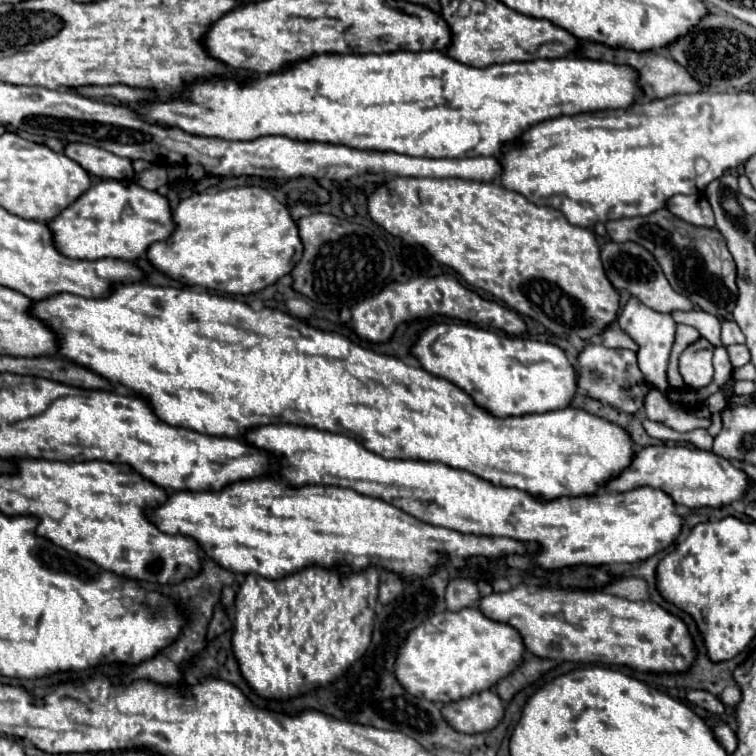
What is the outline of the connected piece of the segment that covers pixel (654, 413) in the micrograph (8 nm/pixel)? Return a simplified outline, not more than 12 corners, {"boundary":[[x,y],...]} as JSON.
{"boundary":[[657,388],[647,392],[643,412],[677,432],[711,426],[697,418],[671,406]]}

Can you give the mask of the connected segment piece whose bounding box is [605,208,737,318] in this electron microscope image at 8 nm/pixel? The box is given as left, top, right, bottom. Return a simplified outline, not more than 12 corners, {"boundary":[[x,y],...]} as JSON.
{"boundary":[[667,208],[609,220],[607,236],[647,248],[675,292],[733,312],[735,262],[717,228]]}

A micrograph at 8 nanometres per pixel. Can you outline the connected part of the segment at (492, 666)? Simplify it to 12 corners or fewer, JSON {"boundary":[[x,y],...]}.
{"boundary":[[471,606],[399,648],[409,694],[449,704],[519,668],[523,638]]}

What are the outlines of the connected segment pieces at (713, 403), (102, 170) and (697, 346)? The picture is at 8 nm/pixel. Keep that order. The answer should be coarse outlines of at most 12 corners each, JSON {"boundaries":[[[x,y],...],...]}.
{"boundaries":[[[723,391],[712,394],[705,401],[710,413],[719,413],[727,405]],[[71,142],[65,156],[89,174],[131,180],[129,158]],[[705,338],[689,344],[679,372],[689,388],[711,382],[715,346]]]}

